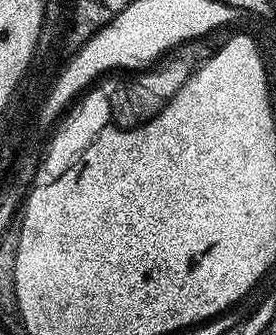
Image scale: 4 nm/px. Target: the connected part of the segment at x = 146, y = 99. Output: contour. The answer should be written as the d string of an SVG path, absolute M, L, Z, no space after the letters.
M178 52L175 53L172 60L156 64L152 68L118 72L107 77L101 83L106 90L106 103L109 105L106 115L108 121L105 126L130 124L131 130L148 124L148 120L152 120L157 114L164 112L168 105L173 105L172 96L176 96L176 92L180 92L180 88L184 88L184 84L188 84L188 80L195 72L196 59Z

